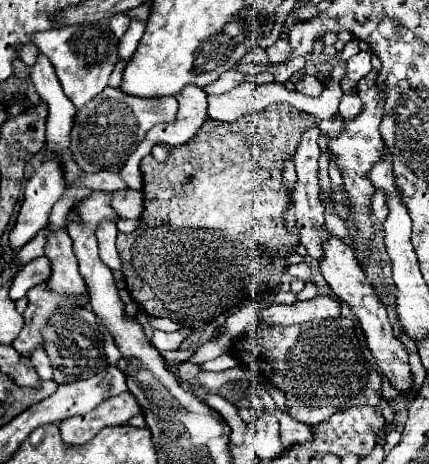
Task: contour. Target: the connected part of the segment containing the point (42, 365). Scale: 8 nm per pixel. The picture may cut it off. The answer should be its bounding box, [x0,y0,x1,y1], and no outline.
[30,349,54,379]

